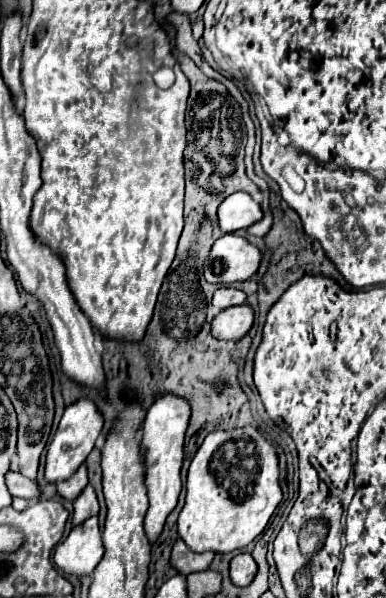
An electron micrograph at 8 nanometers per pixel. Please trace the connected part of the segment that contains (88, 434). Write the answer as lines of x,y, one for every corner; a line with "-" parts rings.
82,397
76,403
68,405
58,425
58,431
54,435
54,441
50,443
48,453
46,453
46,479
52,483
68,479
90,455
98,435
102,433
102,427
104,427
104,417
98,411
98,407
94,405
94,401

